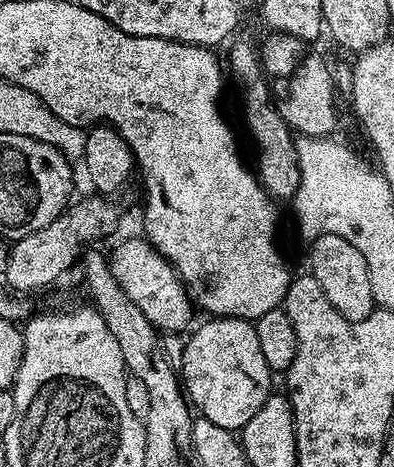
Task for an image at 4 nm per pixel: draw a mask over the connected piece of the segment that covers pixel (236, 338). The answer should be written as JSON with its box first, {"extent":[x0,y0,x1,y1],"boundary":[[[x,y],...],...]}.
{"extent":[181,317,273,433],"boundary":[[[211,317],[206,321],[208,323],[199,328],[196,326],[186,336],[181,381],[188,400],[202,418],[213,421],[213,425],[221,425],[221,429],[239,433],[249,417],[253,417],[272,395],[273,373],[269,365],[265,365],[254,322],[222,317]]]}

